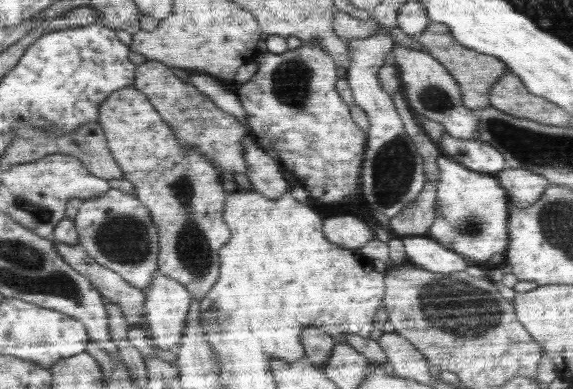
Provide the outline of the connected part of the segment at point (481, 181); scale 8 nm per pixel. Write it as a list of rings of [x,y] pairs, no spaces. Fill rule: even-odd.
[[[447,156],[436,158],[439,169],[437,196],[439,196],[439,206],[436,220],[433,221],[427,236],[445,245],[445,248],[453,252],[462,254],[468,260],[475,260],[475,264],[489,260],[493,254],[506,253],[509,245],[508,221],[510,214],[508,211],[509,199],[507,191],[500,185],[500,181],[494,174],[478,173],[469,170],[461,163],[455,162]]]

